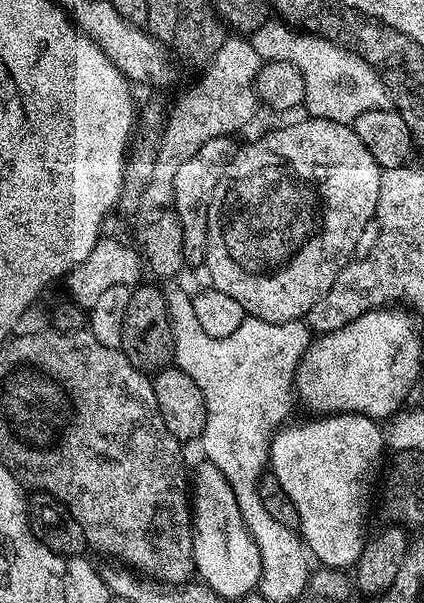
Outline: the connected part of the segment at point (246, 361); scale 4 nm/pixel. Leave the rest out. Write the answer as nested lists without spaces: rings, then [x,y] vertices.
[[[168,290],[166,294],[168,300],[168,311],[170,312],[170,320],[172,321],[172,341],[174,343],[174,364],[182,372],[186,372],[186,376],[190,376],[194,380],[194,384],[198,384],[198,388],[202,388],[202,396],[206,400],[206,428],[200,433],[198,446],[204,449],[203,457],[214,464],[214,468],[218,468],[218,472],[222,472],[222,476],[226,476],[226,480],[230,484],[230,488],[234,488],[234,500],[239,498],[248,498],[248,494],[259,494],[260,478],[266,473],[266,467],[270,462],[270,447],[272,445],[272,437],[276,435],[276,431],[281,429],[289,421],[288,413],[292,410],[292,398],[294,402],[294,387],[296,384],[296,369],[302,360],[302,356],[307,352],[310,345],[310,331],[303,321],[298,322],[267,322],[266,320],[258,320],[251,316],[247,316],[242,320],[242,324],[238,325],[230,336],[225,339],[215,339],[208,336],[202,330],[198,319],[194,314],[192,307],[192,298],[184,290]]]

